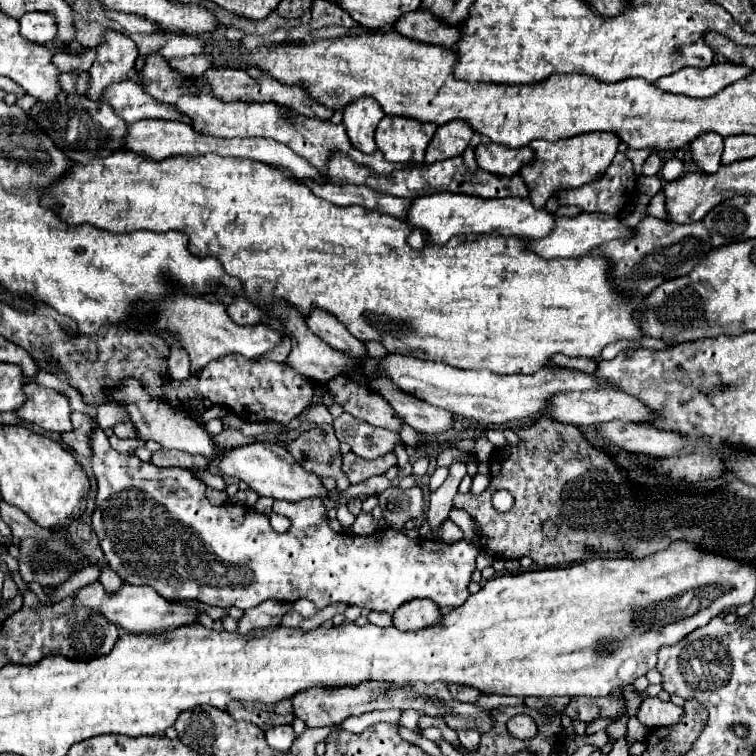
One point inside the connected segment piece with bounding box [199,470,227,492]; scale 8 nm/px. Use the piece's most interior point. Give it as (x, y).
(213, 480)

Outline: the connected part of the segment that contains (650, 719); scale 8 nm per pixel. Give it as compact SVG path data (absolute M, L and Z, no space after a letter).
M655 696L655 698L643 700L637 718L647 728L655 728L655 726L667 726L667 724L679 722L681 714L683 714L683 708L675 706L673 702L663 702L659 696Z

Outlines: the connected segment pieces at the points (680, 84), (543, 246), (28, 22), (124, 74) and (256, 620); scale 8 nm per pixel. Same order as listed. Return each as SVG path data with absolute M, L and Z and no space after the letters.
M731 62L713 64L711 68L681 68L679 72L657 80L655 86L663 92L685 94L693 98L709 98L725 86L729 86L731 82L745 78L749 72L751 68Z
M583 212L575 218L559 216L555 220L555 228L549 236L545 236L541 240L527 240L525 248L529 248L531 252L535 252L535 254L539 254L541 258L547 258L547 260L551 260L551 258L581 258L581 256L587 256L591 250L595 250L603 242L631 238L631 232L633 232L633 228L627 228L615 216L603 216L599 212L593 212L593 214Z
M27 12L19 22L23 38L41 46L51 44L57 34L55 16L49 16L47 12Z
M113 30L105 32L97 46L95 62L89 70L91 90L87 98L97 100L103 88L107 88L113 82L129 78L129 72L135 68L137 56L139 56L137 46L129 36Z
M267 600L255 608L249 608L243 612L243 616L237 620L237 632L249 634L255 628L267 628L267 626L277 626L281 616L291 610L291 604L283 606L287 602L279 600Z

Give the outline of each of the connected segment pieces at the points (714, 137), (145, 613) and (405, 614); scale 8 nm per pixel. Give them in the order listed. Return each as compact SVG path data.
M715 132L701 134L691 142L693 162L705 174L713 174L713 172L719 170L721 154L723 154L723 136L715 134Z
M95 582L95 584L89 584L89 586L81 588L81 590L77 590L75 602L83 604L87 608L103 612L103 616L107 616L107 620L121 626L125 632L133 632L133 634L171 632L171 630L175 630L179 626L197 622L197 618L195 618L197 610L195 608L191 608L187 604L175 604L171 600L165 600L153 588L147 588L147 586L129 586L129 584L125 584L119 592L107 594L103 590L103 586L99 582Z
M409 600L407 604L399 606L399 610L393 614L393 626L403 632L439 624L439 620L441 612L433 600Z

